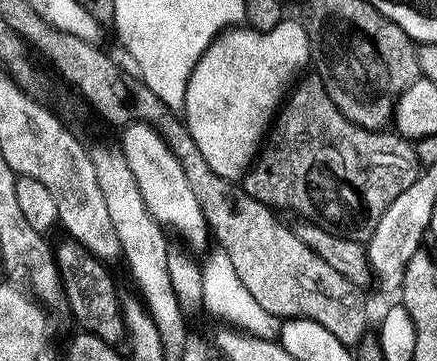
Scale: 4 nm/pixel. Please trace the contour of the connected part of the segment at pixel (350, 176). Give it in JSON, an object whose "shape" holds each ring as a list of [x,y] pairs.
{"shape":[[[318,74],[304,75],[282,105],[261,155],[248,171],[245,190],[268,208],[280,213],[292,212],[293,217],[324,228],[331,235],[368,242],[394,200],[417,183],[421,175],[414,147],[398,135],[383,135],[387,134],[362,128],[345,118],[333,98],[329,98],[329,90],[321,77]]]}

